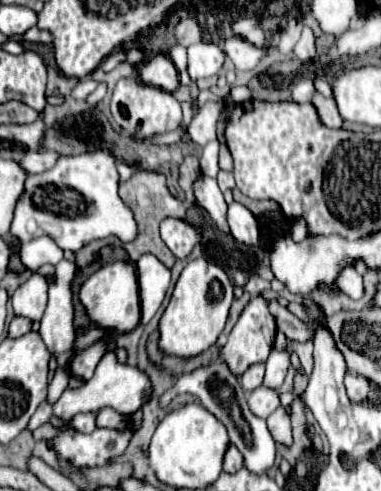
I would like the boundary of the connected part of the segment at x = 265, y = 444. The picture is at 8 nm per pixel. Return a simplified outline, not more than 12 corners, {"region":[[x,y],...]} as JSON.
{"region":[[223,362],[181,374],[159,396],[167,408],[183,392],[227,428],[251,474],[275,464],[265,420],[247,408]]}

